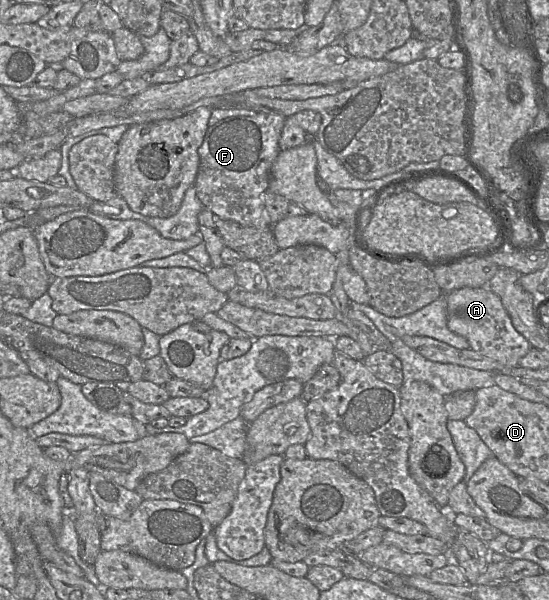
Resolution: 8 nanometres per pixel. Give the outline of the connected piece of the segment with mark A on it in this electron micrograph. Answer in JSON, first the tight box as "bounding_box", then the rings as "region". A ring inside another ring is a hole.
{"bounding_box":[447,287,532,367],"region":[[[464,287],[448,294],[447,326],[450,331],[467,339],[470,348],[506,367],[518,367],[519,361],[532,348],[530,343],[513,326],[500,297],[488,287]]]}

